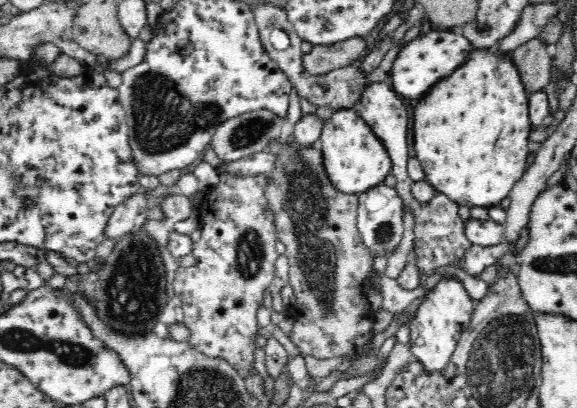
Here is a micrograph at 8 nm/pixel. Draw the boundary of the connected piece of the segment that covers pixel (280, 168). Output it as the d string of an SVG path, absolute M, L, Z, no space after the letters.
M272 141L266 151L277 155L276 169L268 174L270 187L266 189L266 198L272 204L272 210L276 212L276 237L286 248L289 284L294 291L296 309L300 311L300 315L294 315L291 341L298 346L302 354L318 360L348 357L350 369L340 371L340 374L344 374L344 380L368 377L368 381L374 382L383 375L387 361L382 361L380 351L372 351L376 335L370 335L370 311L363 304L362 285L373 262L358 231L357 196L343 194L333 187L324 171L321 149L300 148L296 142L285 145L280 141Z

